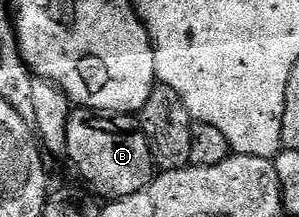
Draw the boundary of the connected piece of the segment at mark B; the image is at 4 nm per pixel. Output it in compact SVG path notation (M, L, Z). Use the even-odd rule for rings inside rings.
M86 108L72 109L66 157L71 158L76 172L103 200L133 196L133 192L141 192L141 188L148 186L157 174L149 140L145 140L145 132L139 126L138 117L130 114L108 114Z

